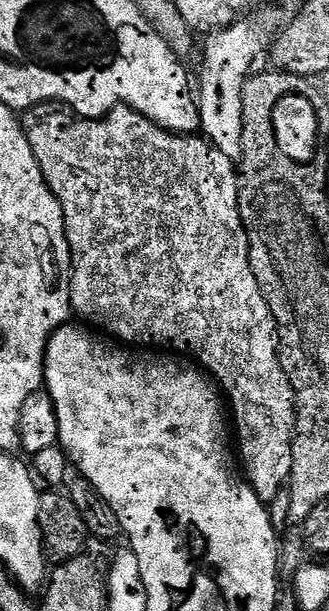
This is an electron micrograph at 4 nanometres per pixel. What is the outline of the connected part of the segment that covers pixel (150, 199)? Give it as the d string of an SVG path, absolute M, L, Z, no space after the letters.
M117 105L116 108L110 113L107 113L105 117L97 119L74 119L74 122L72 122L71 125L62 125L59 129L53 129L50 125L38 125L35 129L30 127L26 129L26 138L32 147L32 151L36 155L36 163L40 163L40 171L44 171L44 179L48 183L52 195L56 195L56 199L62 205L62 210L64 211L66 238L68 239L68 247L70 248L70 307L73 316L75 318L79 317L79 319L77 318L79 322L87 321L87 323L82 322L87 326L95 325L95 327L90 326L95 330L107 329L107 331L111 333L109 336L117 339L123 346L153 347L158 351L173 351L175 354L185 355L187 358L193 359L197 362L197 364L201 366L201 368L205 370L215 382L217 382L220 386L221 392L228 398L228 405L232 410L232 425L233 428L234 425L238 428L238 449L236 445L236 453L237 456L238 453L242 456L242 465L246 468L246 470L244 470L246 480L250 482L250 486L254 488L256 495L262 501L273 503L278 497L278 492L280 492L281 489L283 492L284 486L289 482L290 472L292 471L292 443L294 442L294 388L288 379L288 375L284 371L284 367L280 363L280 355L278 354L278 324L272 315L272 311L268 307L268 303L264 299L264 295L260 291L260 283L256 283L256 275L252 271L252 263L250 262L250 240L246 234L244 223L240 219L240 207L238 206L238 179L240 173L236 168L235 162L230 161L222 151L216 148L216 146L210 144L204 136L169 133L168 130L160 128L159 125L152 123L144 115L140 115L135 109L129 109L127 105Z

